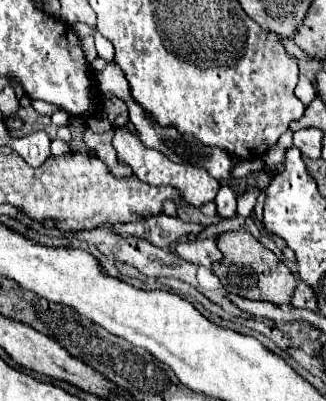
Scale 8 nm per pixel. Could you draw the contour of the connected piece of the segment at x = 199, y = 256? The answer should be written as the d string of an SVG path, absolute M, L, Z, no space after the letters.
M196 239L196 241L184 241L178 243L176 253L194 265L202 265L202 267L212 267L214 261L222 259L220 249L216 247L216 239Z

